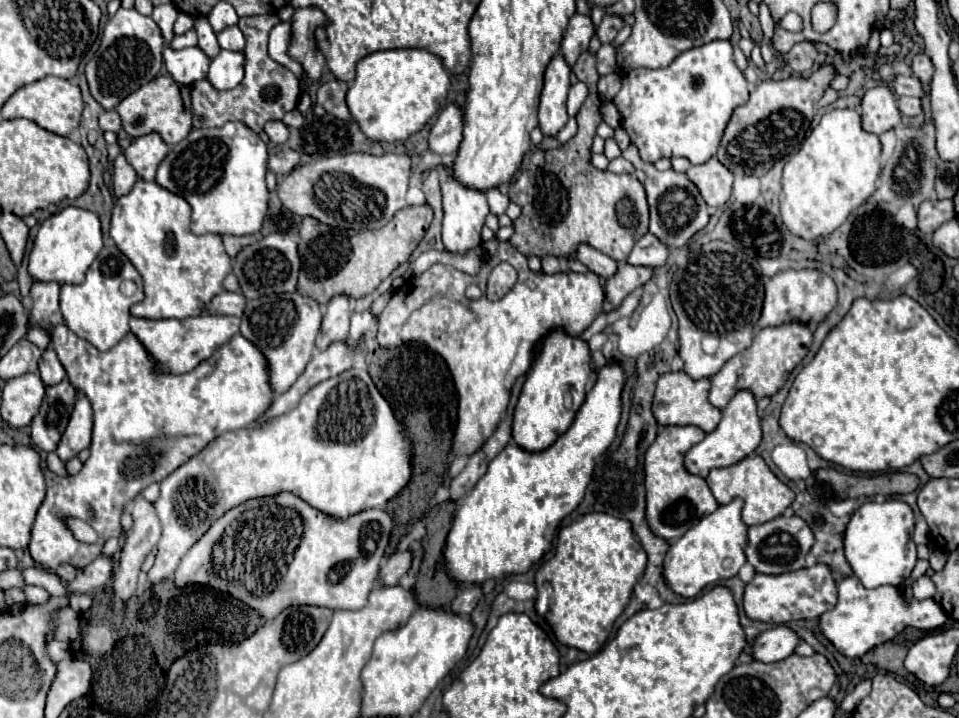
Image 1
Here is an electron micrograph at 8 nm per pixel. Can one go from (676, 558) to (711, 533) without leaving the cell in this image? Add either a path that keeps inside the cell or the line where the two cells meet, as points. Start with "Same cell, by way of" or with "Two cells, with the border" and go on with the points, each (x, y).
Same cell, by way of (682, 554), (697, 551), (699, 543)

